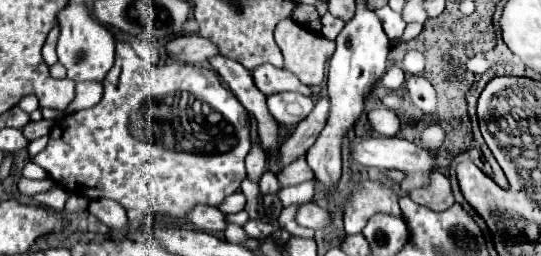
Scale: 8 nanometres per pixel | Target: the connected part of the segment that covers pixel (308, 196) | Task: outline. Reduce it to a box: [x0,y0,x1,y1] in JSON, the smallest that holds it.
[279,180,315,207]

